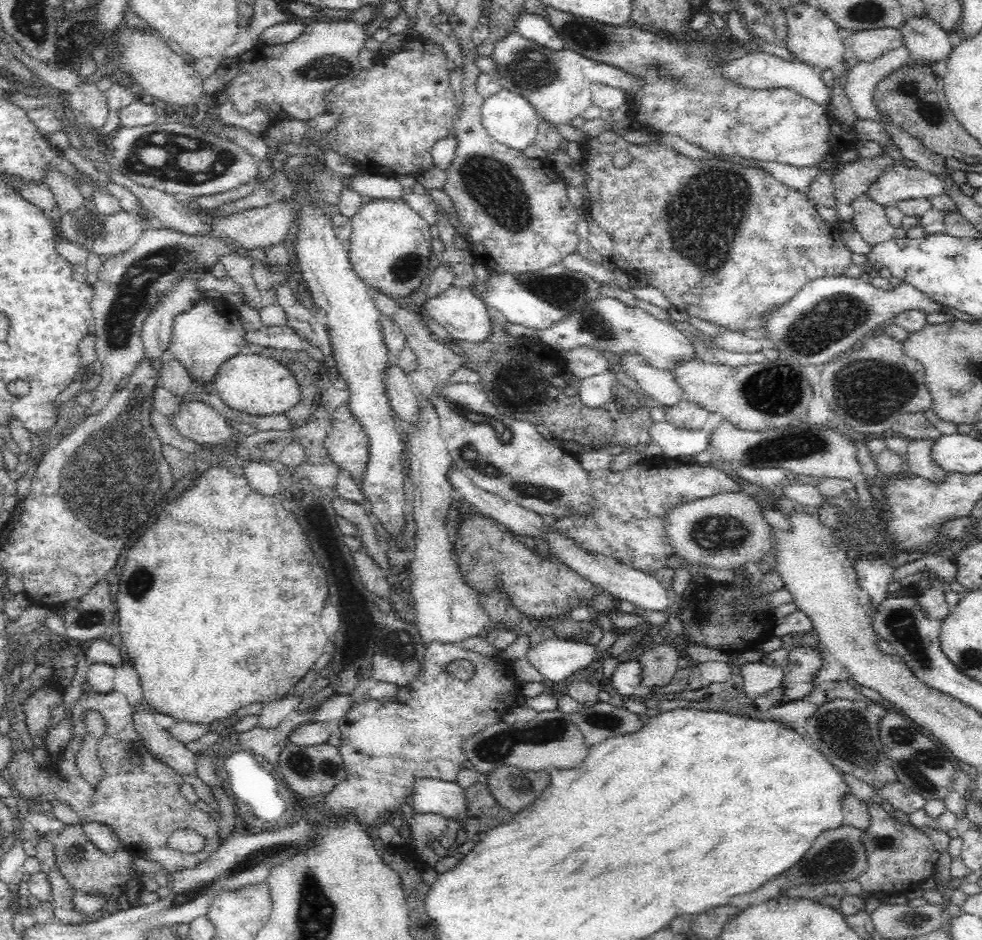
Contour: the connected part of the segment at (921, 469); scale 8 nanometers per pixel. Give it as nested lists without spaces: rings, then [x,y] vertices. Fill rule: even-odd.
[[[918,437],[908,440],[907,454],[908,463],[905,469],[930,481],[940,482],[946,471],[932,458],[932,446],[936,439],[932,437]]]

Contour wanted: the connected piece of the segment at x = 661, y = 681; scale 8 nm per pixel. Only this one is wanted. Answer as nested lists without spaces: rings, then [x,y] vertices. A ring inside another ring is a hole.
[[[665,642],[644,649],[636,661],[641,668],[639,678],[644,686],[665,687],[678,670],[678,650]]]

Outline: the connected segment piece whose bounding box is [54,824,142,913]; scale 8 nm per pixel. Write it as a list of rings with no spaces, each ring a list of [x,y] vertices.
[[[68,824],[64,830],[54,836],[56,845],[56,866],[60,874],[74,892],[81,892],[87,896],[101,896],[103,903],[99,906],[100,912],[118,912],[127,909],[132,899],[140,896],[142,884],[138,875],[132,870],[134,855],[120,845],[114,850],[104,851],[97,848],[84,834],[81,827]]]

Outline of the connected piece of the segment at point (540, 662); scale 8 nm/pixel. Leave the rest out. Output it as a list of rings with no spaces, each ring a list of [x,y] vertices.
[[[551,636],[528,648],[526,660],[538,669],[542,676],[554,683],[586,669],[592,662],[594,645],[584,644],[577,638],[564,639]]]

